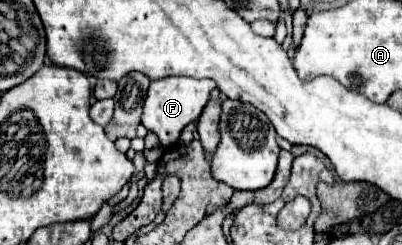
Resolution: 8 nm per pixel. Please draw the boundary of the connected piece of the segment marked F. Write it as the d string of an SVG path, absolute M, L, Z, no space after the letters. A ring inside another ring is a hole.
M170 76L166 79L158 79L158 81L152 81L150 83L150 89L148 89L148 95L146 95L146 101L144 101L144 111L142 111L142 125L156 133L160 143L164 147L172 147L182 129L196 121L204 109L204 105L208 103L210 99L210 91L216 87L211 79L196 79L186 76Z

